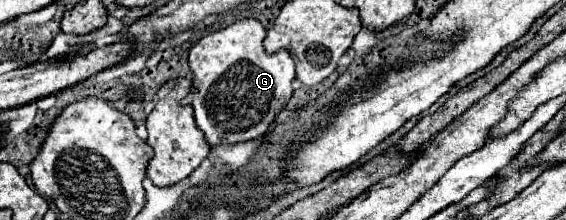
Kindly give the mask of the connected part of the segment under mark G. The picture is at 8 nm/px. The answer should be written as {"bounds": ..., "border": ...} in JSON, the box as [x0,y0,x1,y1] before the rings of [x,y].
{"bounds":[183,18,295,146],"border":[[[245,18],[245,20],[237,20],[235,24],[223,30],[207,34],[189,50],[193,92],[183,100],[183,104],[193,106],[195,122],[211,146],[239,144],[239,142],[261,138],[263,134],[269,132],[277,114],[287,106],[293,94],[291,82],[295,78],[295,62],[291,60],[287,50],[281,50],[275,56],[267,56],[263,48],[263,38],[265,38],[265,28],[257,20]]]}

